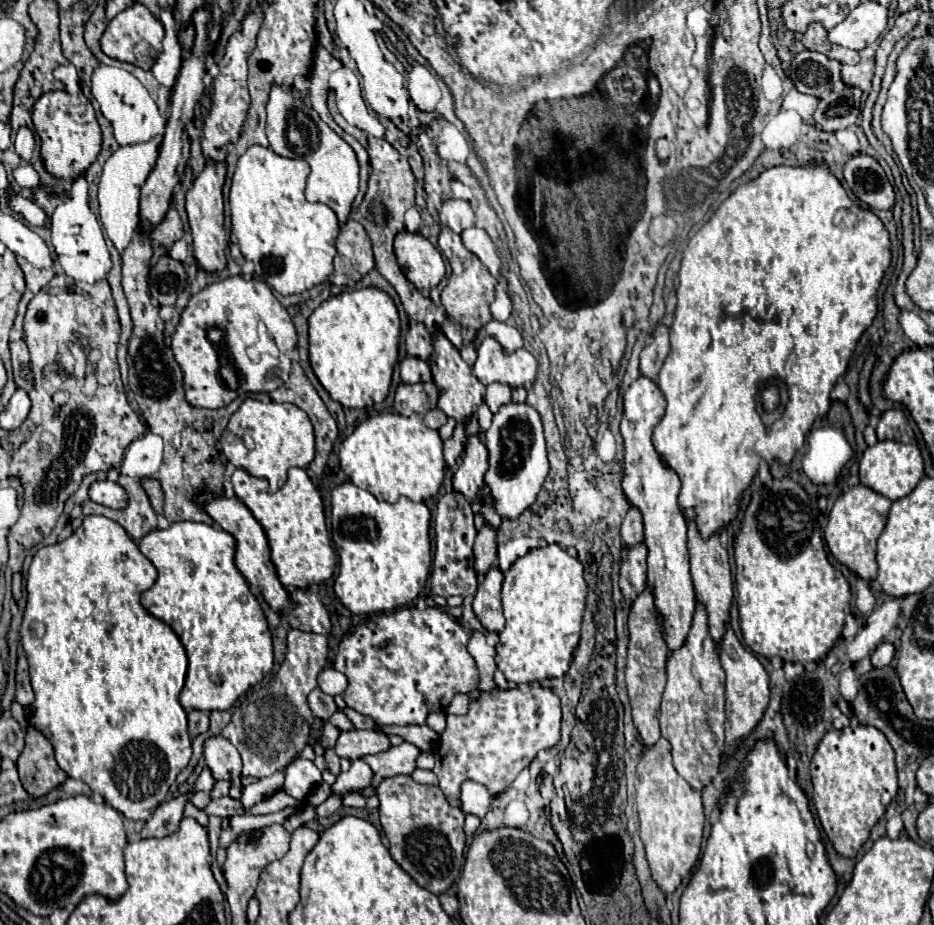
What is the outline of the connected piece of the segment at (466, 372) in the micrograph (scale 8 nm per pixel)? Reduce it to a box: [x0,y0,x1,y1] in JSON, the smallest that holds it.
[432,328,486,422]

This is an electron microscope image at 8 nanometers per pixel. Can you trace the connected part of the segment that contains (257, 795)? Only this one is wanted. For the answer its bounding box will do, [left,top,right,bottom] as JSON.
[242,770,284,808]

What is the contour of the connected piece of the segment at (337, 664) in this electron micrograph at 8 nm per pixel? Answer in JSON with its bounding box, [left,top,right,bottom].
[334,608,478,724]

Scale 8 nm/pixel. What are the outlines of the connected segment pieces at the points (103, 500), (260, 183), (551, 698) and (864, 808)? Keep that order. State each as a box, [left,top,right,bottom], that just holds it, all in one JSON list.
[[90,480,126,508],[230,146,338,296],[432,684,560,806],[808,726,898,858]]

